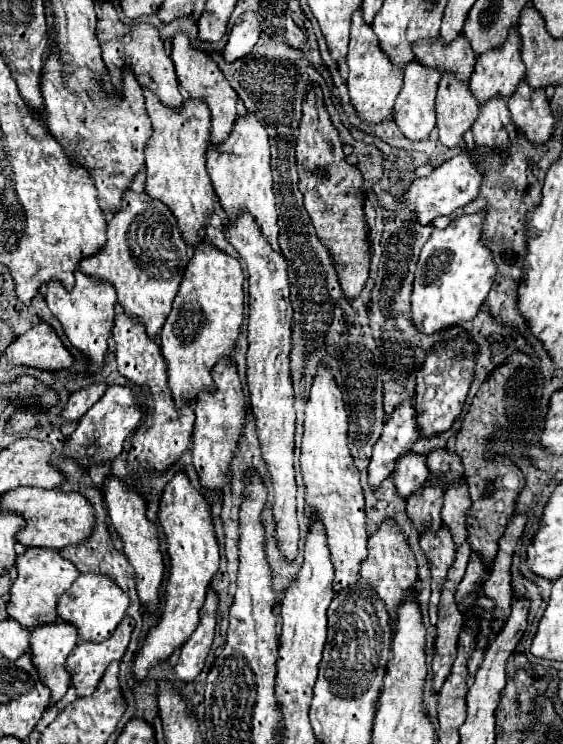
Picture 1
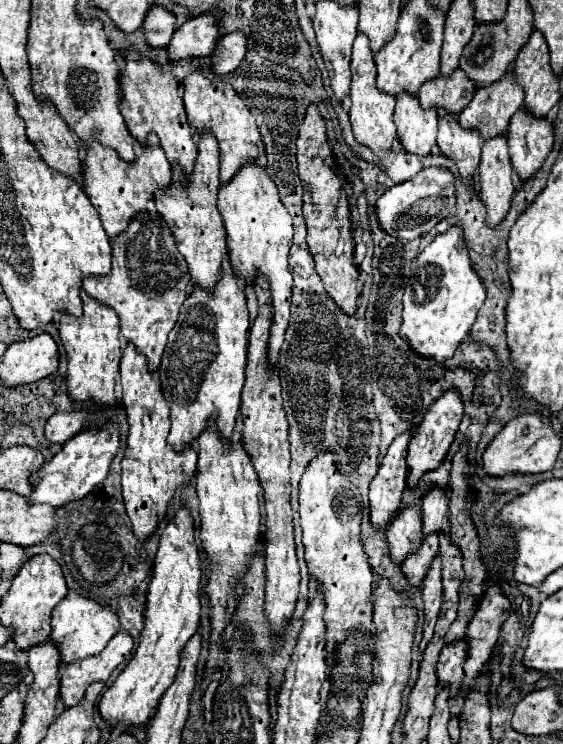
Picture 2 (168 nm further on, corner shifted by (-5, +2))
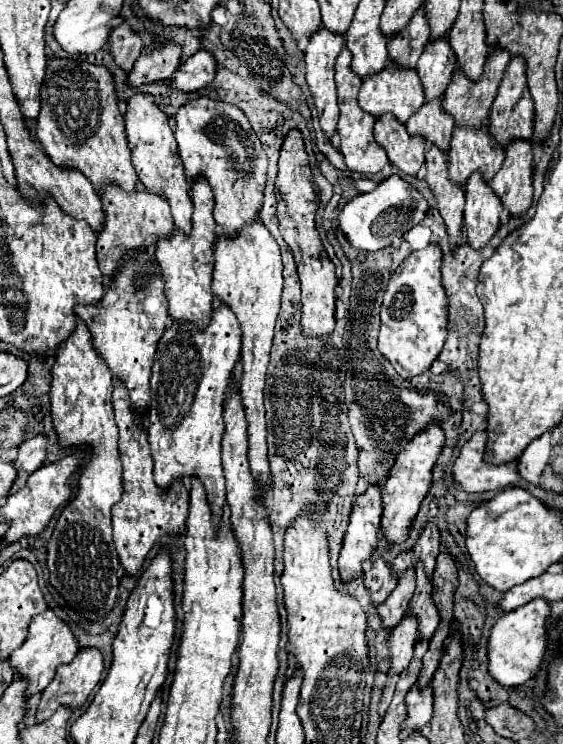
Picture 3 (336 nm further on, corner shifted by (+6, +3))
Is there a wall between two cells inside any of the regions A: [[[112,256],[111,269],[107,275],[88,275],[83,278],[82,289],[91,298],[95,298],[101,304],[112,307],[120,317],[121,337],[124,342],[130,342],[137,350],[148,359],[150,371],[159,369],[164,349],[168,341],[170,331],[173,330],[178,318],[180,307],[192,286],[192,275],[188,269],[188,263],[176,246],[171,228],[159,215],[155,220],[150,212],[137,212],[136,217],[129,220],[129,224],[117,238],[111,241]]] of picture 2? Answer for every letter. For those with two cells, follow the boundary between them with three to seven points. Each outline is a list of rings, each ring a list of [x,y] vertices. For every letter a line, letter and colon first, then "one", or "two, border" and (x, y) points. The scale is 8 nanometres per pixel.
A: one

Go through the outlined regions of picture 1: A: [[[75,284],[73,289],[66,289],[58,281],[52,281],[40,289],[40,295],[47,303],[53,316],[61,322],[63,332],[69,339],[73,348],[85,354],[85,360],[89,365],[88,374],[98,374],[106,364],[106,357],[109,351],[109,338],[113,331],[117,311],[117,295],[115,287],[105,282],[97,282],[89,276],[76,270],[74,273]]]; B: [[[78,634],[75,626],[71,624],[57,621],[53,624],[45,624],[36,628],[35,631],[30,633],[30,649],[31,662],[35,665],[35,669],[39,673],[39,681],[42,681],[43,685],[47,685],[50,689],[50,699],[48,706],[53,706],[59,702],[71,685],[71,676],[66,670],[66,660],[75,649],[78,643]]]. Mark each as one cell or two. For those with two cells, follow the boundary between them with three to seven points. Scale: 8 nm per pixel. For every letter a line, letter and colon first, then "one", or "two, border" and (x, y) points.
A: one
B: one

